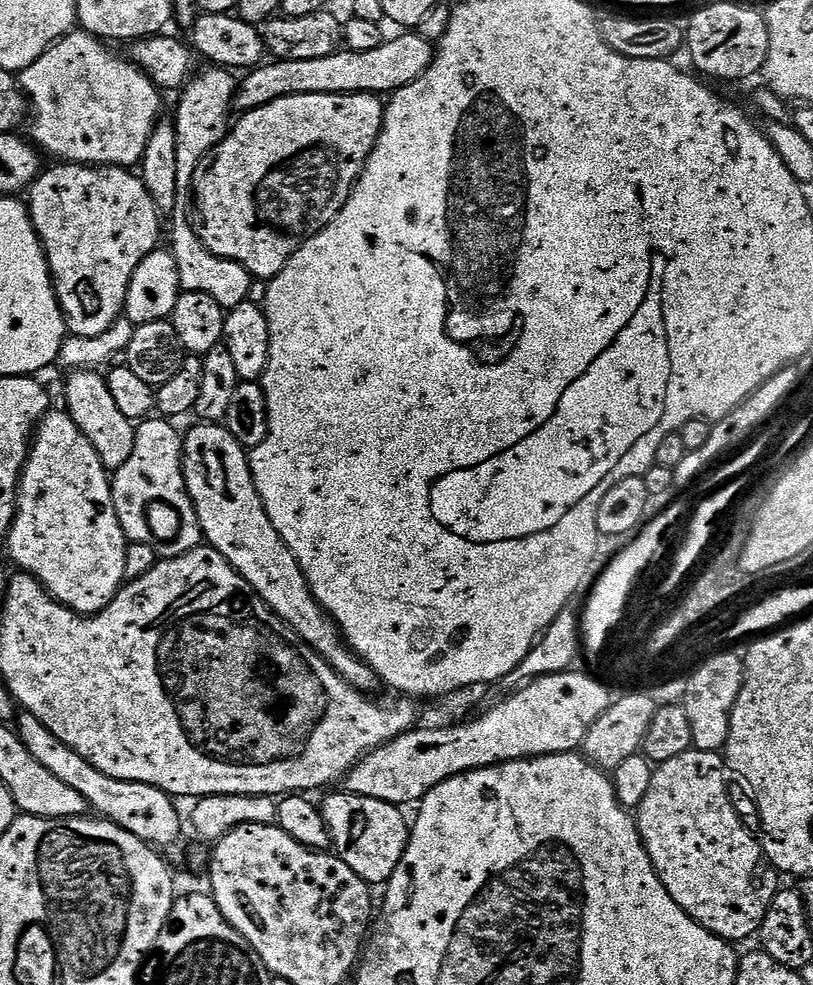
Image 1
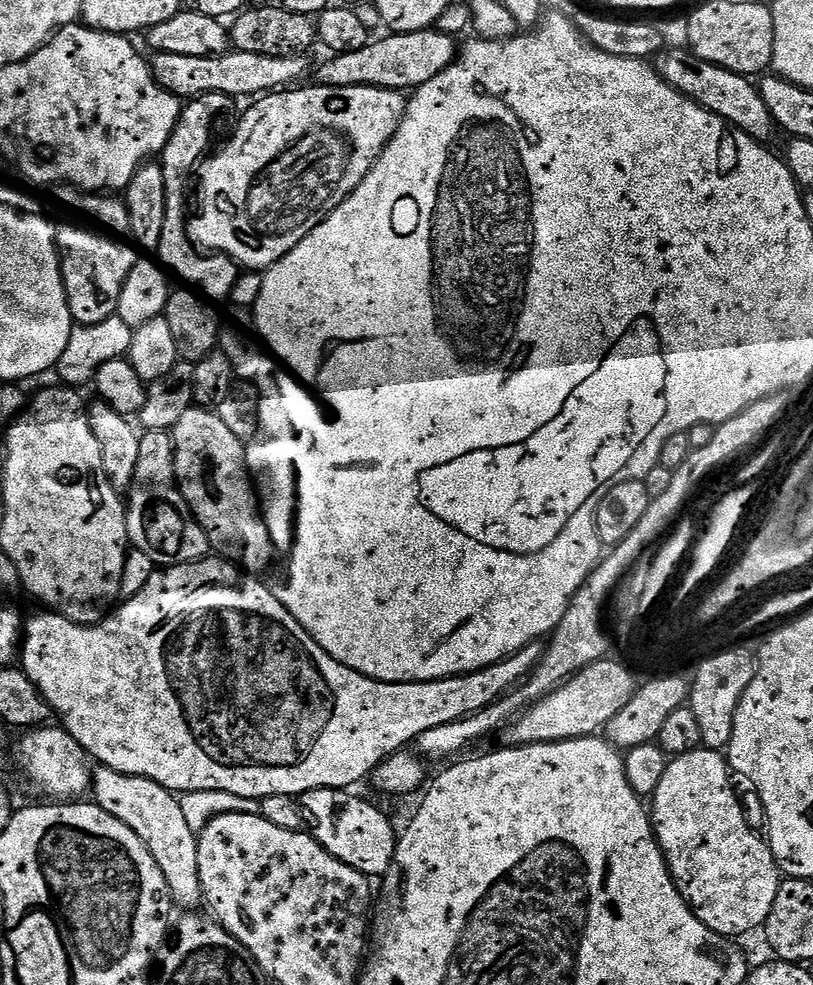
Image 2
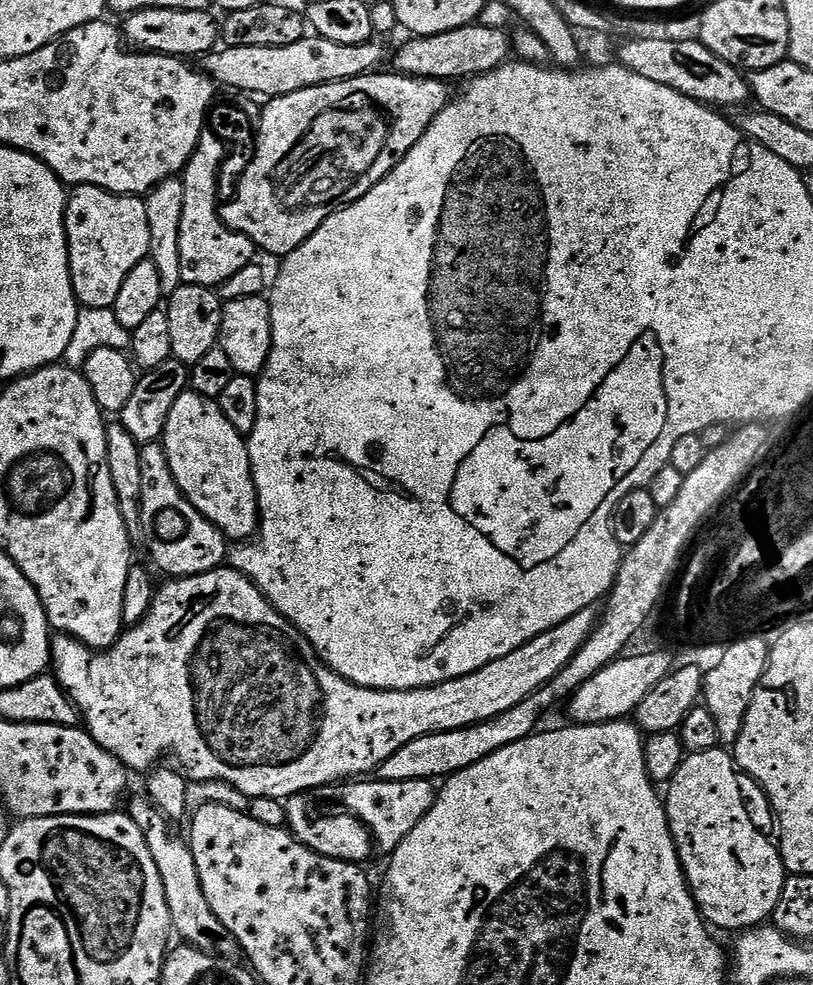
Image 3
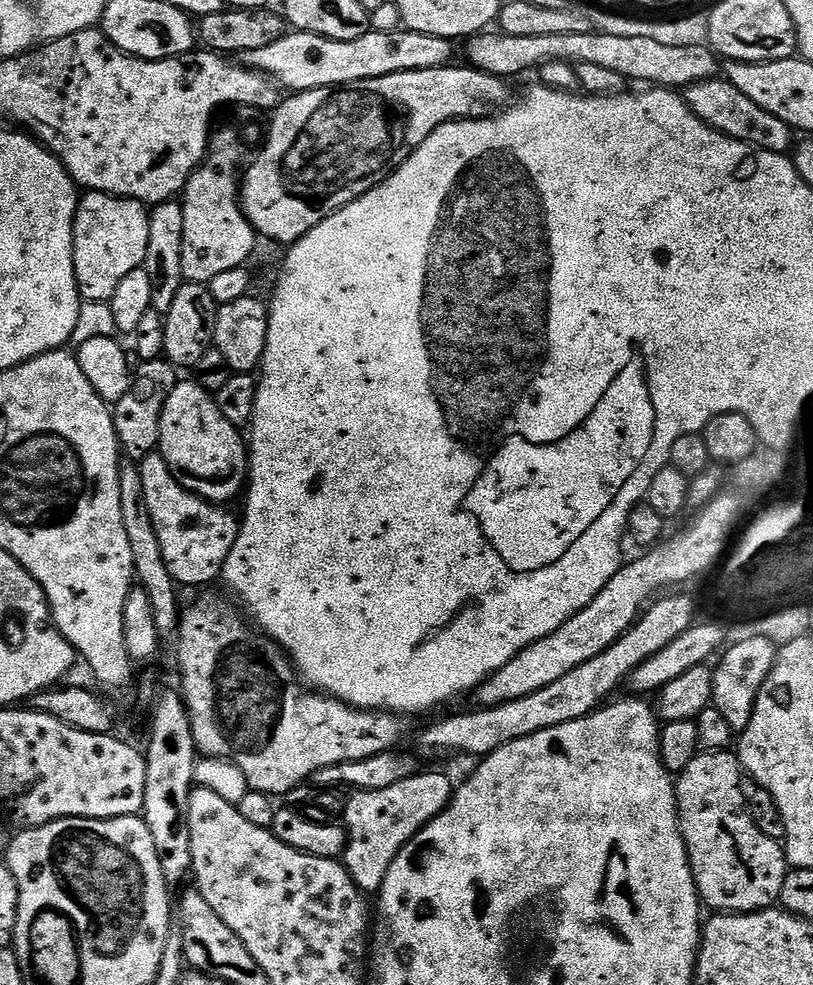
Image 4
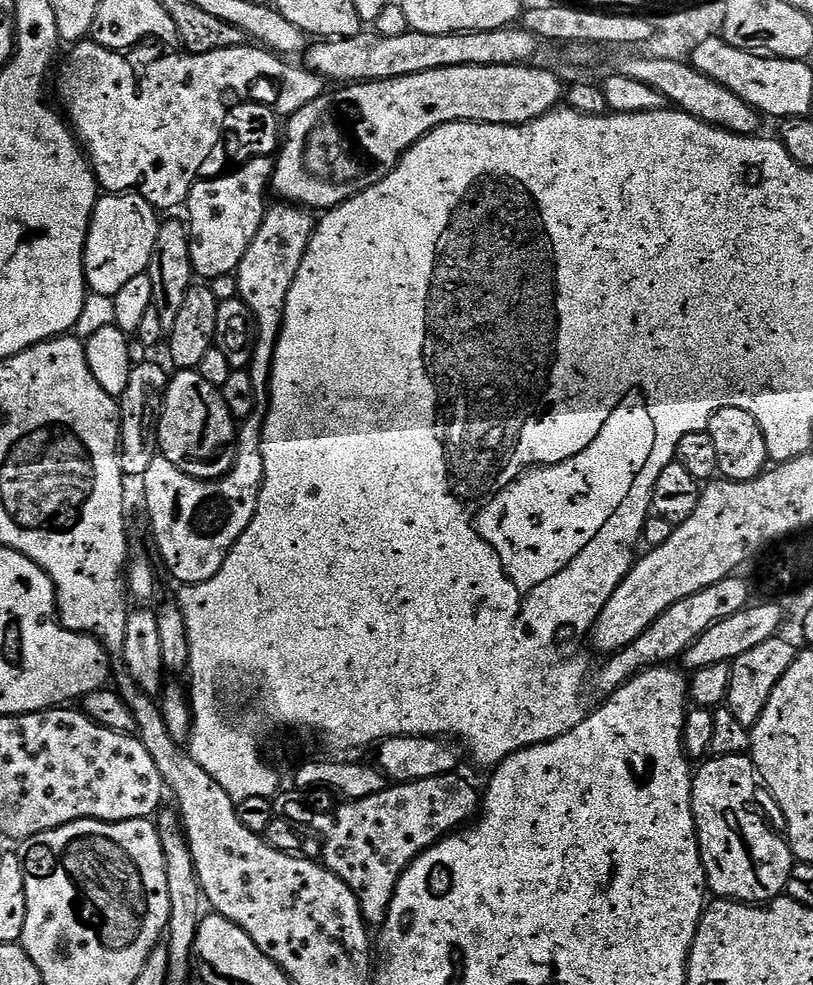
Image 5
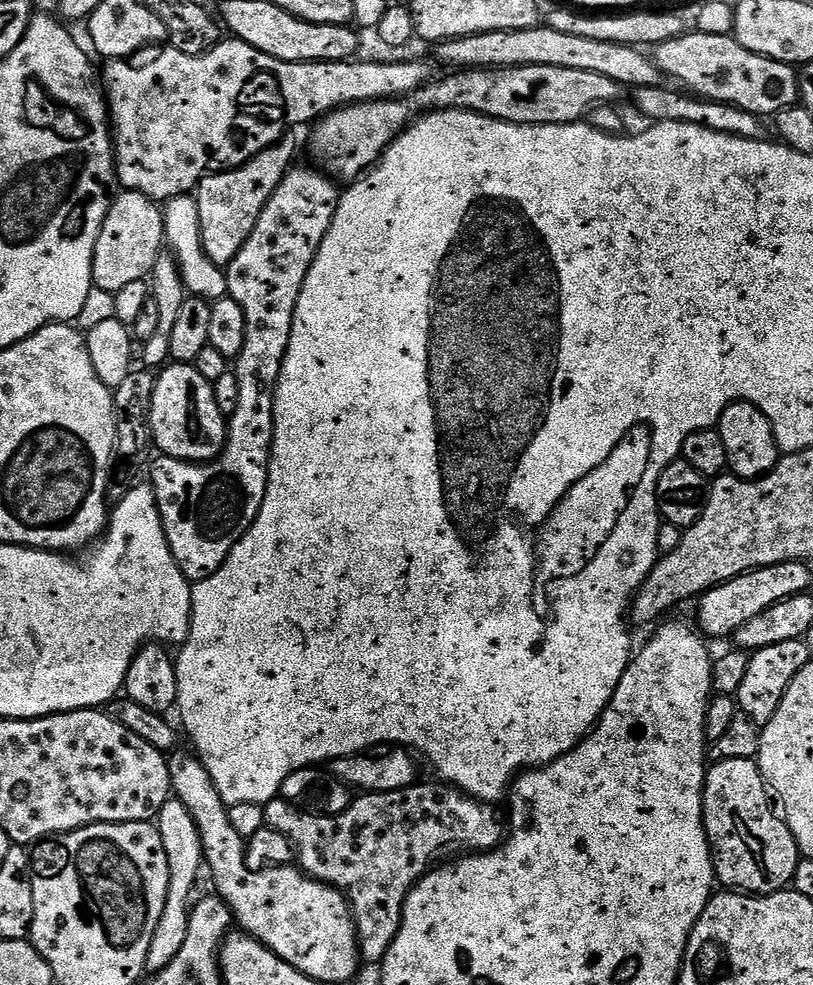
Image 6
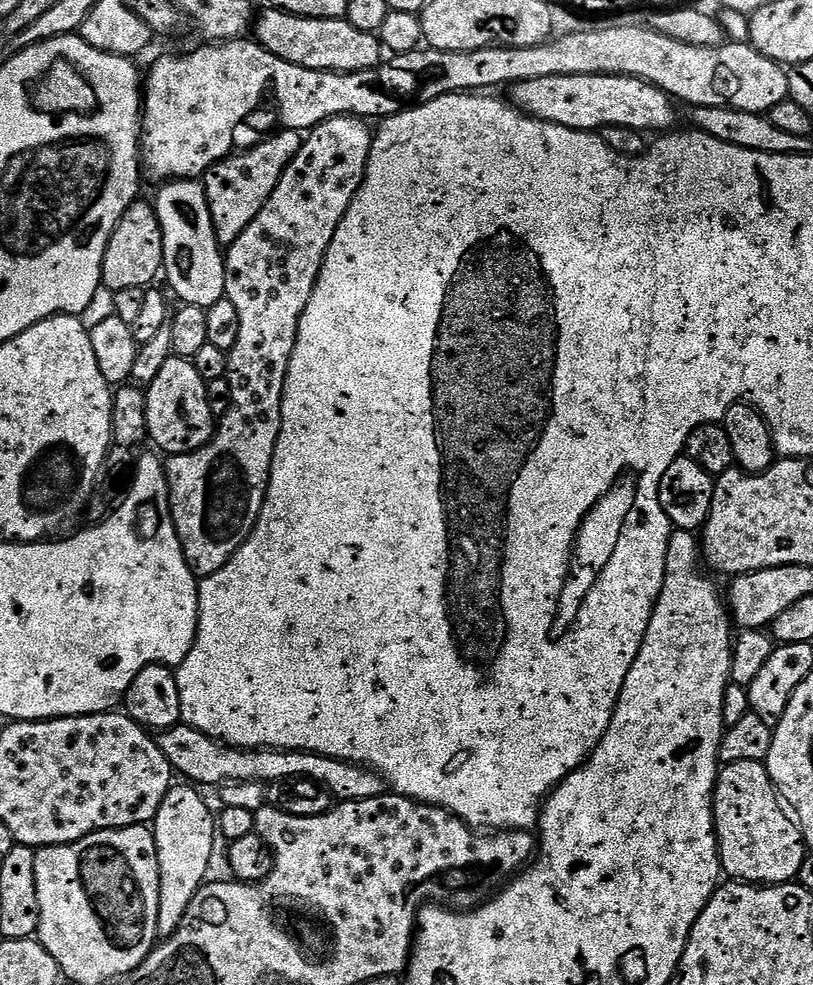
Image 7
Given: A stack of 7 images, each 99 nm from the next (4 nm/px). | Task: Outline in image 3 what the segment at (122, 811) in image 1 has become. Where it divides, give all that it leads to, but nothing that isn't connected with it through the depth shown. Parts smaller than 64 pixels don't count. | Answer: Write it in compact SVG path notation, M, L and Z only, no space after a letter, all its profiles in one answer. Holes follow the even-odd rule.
M141 798L133 802L129 808L126 808L127 815L132 817L132 821L142 830L146 838L146 846L150 850L150 858L154 858L154 866L158 866L158 874L162 878L162 886L166 890L166 906L170 910L170 918L175 935L181 936L183 943L190 948L197 948L211 956L217 955L221 958L231 957L231 952L237 951L238 945L236 939L228 933L226 926L218 922L214 910L210 910L210 902L206 902L206 894L202 894L202 882L198 878L198 866L194 866L194 854L187 843L184 844L178 837L172 836L170 822L160 812L159 808L147 798Z

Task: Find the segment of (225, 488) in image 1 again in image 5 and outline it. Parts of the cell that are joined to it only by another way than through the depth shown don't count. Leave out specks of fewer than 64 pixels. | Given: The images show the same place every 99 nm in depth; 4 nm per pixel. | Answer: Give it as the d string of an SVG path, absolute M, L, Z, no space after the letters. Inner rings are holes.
M180 370L175 373L168 381L168 389L164 395L164 404L160 407L160 423L158 425L158 452L159 455L170 458L170 462L174 462L174 466L178 466L178 470L182 470L182 474L193 476L199 480L221 480L231 469L232 463L236 461L236 446L238 443L238 424L233 420L230 410L224 401L223 391L214 386L210 386L210 382L206 382L206 378L202 378L199 370Z

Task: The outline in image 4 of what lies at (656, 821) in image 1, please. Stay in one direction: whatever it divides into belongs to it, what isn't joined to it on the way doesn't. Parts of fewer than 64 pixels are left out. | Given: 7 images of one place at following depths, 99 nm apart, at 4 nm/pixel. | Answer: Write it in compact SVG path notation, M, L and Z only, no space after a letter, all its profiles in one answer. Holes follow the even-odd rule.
M701 751L694 762L690 762L690 766L686 766L686 770L682 770L674 780L680 833L688 851L696 892L701 901L707 907L709 904L713 908L711 911L716 914L760 912L763 908L773 907L779 901L782 882L790 871L781 841L771 840L752 821L752 816L744 805L744 788L740 785L740 776L742 777L742 769L739 759L731 751Z

